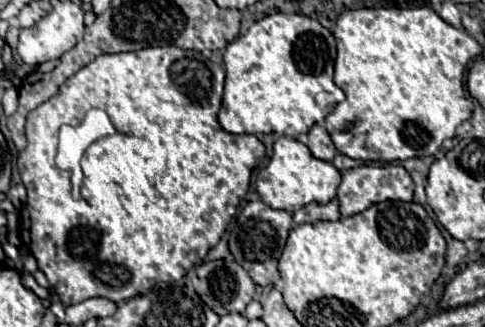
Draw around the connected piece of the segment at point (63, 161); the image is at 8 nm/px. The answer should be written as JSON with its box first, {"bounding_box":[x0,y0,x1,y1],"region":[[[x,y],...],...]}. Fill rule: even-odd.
{"bounding_box":[18,45,264,307],"region":[[[174,45],[146,47],[130,53],[98,55],[72,75],[70,83],[64,83],[52,99],[28,113],[28,145],[18,155],[18,171],[28,191],[30,251],[38,257],[38,269],[46,275],[50,291],[60,297],[62,305],[68,307],[90,297],[106,297],[120,303],[146,293],[156,283],[178,281],[194,265],[202,263],[206,253],[220,241],[248,191],[252,169],[264,157],[264,145],[254,135],[234,137],[220,127],[216,115],[222,103],[222,89],[224,69],[200,51],[186,51]],[[148,121],[156,121],[154,137],[148,137]],[[62,123],[76,127],[60,127]],[[58,129],[60,143],[56,153]],[[122,165],[128,165],[124,173]],[[104,171],[120,173],[120,179],[96,183]]]}

